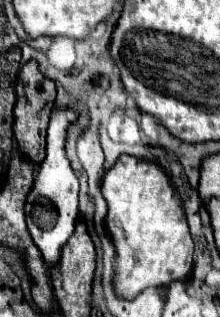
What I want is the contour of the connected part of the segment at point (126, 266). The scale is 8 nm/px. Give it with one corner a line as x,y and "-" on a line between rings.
122,154
106,172
102,194
108,202
106,226
116,246
114,272
116,292
120,296
132,298
144,288
168,286
174,280
190,276
194,264
194,242
184,208
162,166

